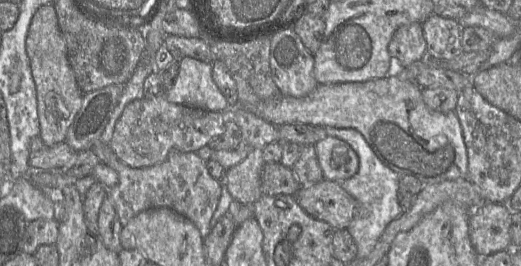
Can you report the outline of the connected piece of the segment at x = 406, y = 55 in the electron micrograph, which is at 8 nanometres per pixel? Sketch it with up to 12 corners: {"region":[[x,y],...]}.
{"region":[[422,23],[400,26],[388,50],[404,67],[427,57]]}

